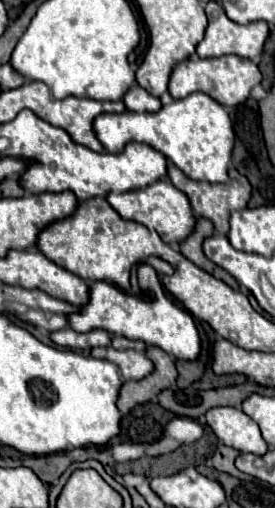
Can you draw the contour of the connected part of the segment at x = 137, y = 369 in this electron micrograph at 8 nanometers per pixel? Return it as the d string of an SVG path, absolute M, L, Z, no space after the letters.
M108 346L106 360L114 362L120 368L120 374L124 380L142 380L154 370L154 364L150 362L150 358L144 352L136 352L136 350L118 352L112 346Z

